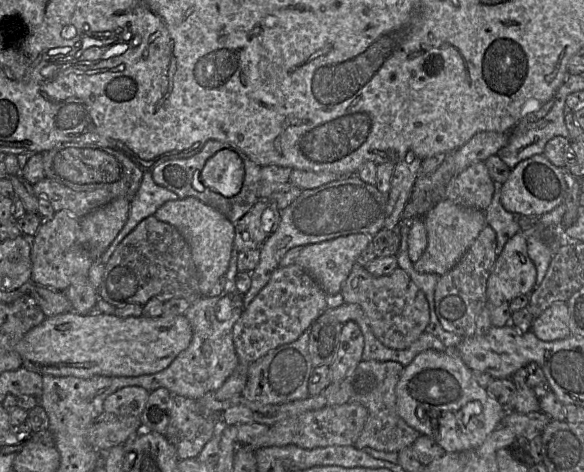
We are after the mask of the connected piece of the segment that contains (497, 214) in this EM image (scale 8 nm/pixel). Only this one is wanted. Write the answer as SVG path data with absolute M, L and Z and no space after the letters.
M494 182L495 190L491 204L484 211L486 223L496 233L496 254L499 255L507 241L520 231L520 214L507 211L501 203L502 183Z

